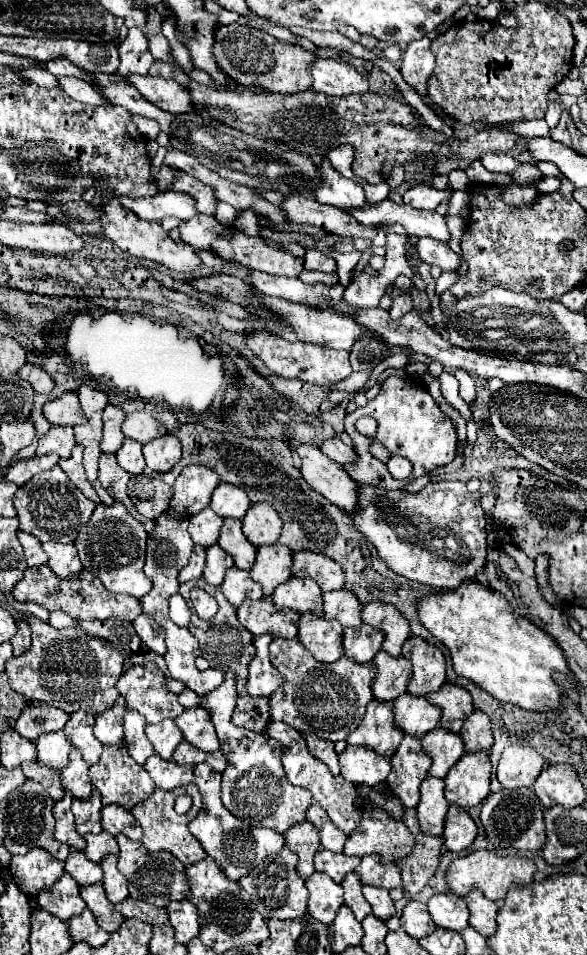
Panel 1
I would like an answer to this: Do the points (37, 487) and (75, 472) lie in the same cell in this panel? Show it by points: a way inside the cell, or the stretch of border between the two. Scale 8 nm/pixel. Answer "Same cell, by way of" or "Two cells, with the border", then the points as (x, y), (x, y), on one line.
Two cells, with the border (58, 465), (66, 473), (66, 476), (80, 489), (80, 492), (97, 505)

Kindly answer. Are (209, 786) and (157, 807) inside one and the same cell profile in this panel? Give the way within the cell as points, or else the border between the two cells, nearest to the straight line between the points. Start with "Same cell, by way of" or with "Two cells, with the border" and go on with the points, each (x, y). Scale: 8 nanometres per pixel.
Two cells, with the border (193, 783), (198, 787), (202, 795), (202, 807), (197, 816), (190, 822), (189, 831), (194, 838), (200, 841), (207, 855)

